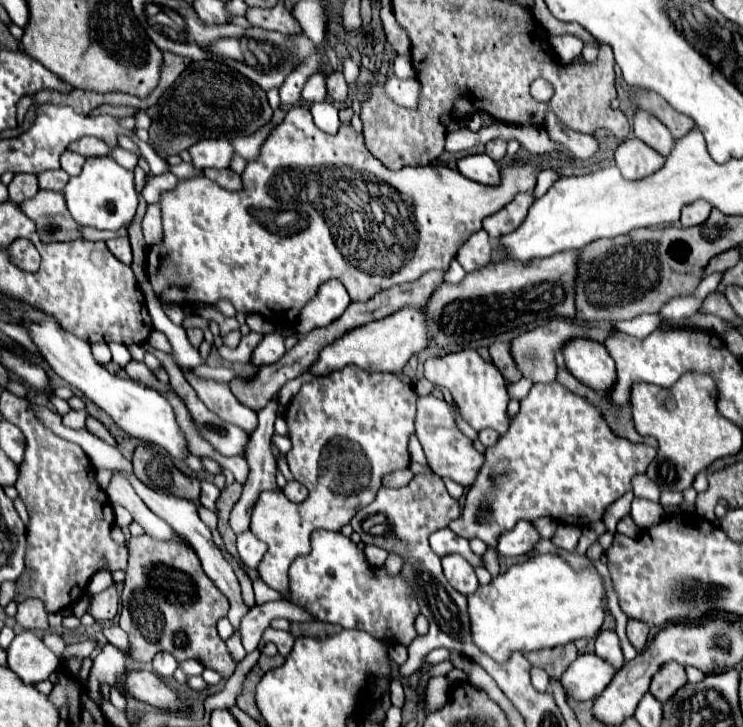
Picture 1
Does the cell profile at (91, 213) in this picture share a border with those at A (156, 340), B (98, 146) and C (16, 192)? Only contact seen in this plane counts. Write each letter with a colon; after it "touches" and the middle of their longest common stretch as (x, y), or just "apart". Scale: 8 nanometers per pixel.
A: apart
B: touches (97, 156)
C: apart

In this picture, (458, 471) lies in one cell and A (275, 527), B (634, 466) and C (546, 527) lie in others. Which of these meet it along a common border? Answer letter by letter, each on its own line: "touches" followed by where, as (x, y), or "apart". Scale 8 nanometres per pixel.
A: touches (415, 414)
B: touches (479, 471)
C: apart

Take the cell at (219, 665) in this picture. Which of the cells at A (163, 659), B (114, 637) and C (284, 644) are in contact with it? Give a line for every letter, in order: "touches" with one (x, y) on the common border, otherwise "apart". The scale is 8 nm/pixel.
A: touches (167, 652)
B: touches (127, 638)
C: apart

